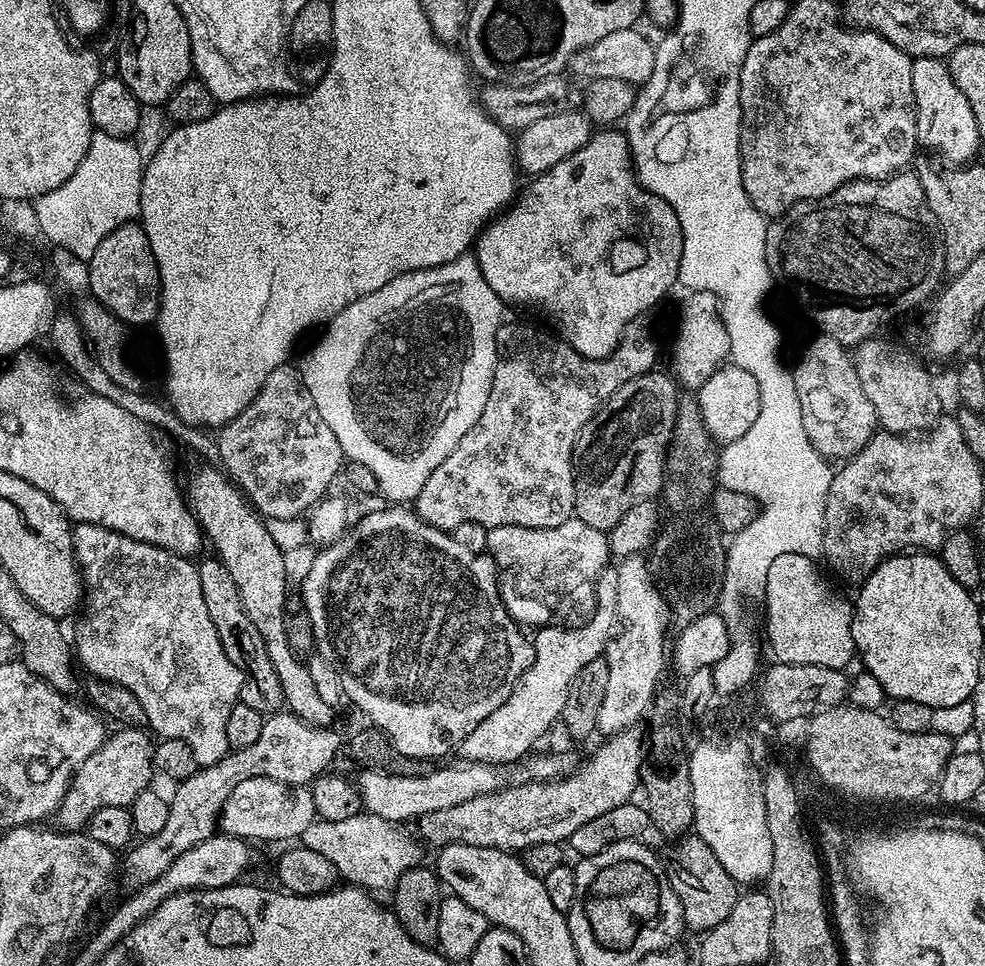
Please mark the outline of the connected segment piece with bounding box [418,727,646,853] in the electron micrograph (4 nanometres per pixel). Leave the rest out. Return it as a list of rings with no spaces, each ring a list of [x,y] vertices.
[[[635,727],[624,732],[613,732],[608,740],[588,761],[581,763],[569,776],[559,779],[533,781],[532,783],[513,784],[497,792],[484,793],[480,797],[470,798],[450,809],[434,810],[419,817],[421,841],[443,846],[446,844],[469,844],[470,846],[490,846],[501,848],[503,852],[515,853],[528,849],[538,843],[556,843],[571,841],[574,830],[590,818],[598,818],[598,814],[606,814],[606,810],[614,810],[614,806],[622,806],[637,795],[640,788],[640,769],[646,763],[646,740],[636,733]]]

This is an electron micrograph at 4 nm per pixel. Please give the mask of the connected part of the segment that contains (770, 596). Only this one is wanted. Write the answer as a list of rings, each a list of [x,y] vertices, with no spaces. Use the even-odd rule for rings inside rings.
[[[782,554],[781,557],[774,558],[770,562],[770,567],[767,570],[767,582],[764,584],[764,591],[762,593],[762,600],[766,602],[766,632],[768,634],[768,642],[772,648],[773,656],[779,663],[794,664],[794,665],[826,665],[830,669],[842,670],[849,667],[850,660],[855,659],[855,650],[853,636],[852,636],[852,613],[854,611],[851,601],[848,601],[842,596],[841,592],[833,588],[833,586],[826,582],[821,574],[818,572],[816,562],[809,556],[802,554]]]

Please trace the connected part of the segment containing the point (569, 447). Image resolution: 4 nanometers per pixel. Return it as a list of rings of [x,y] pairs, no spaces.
[[[643,315],[631,320],[620,344],[605,360],[586,358],[575,352],[567,340],[556,334],[551,336],[540,328],[501,323],[498,344],[502,355],[496,365],[486,410],[482,410],[478,422],[466,430],[462,442],[450,450],[450,458],[426,478],[426,486],[422,486],[414,501],[416,513],[426,523],[445,530],[453,530],[462,523],[481,524],[487,529],[498,526],[545,528],[562,526],[562,522],[573,519],[576,507],[572,455],[576,436],[601,404],[626,381],[657,367],[660,344],[648,319]]]

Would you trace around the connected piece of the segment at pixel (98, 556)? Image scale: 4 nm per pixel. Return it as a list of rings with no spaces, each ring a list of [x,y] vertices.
[[[76,524],[72,530],[72,545],[76,551],[76,562],[80,565],[82,584],[86,589],[86,595],[82,600],[84,617],[76,624],[76,640],[74,636],[74,656],[79,667],[81,669],[84,667],[89,677],[108,680],[110,683],[116,683],[133,691],[138,701],[142,702],[143,709],[146,710],[147,727],[157,737],[165,740],[178,738],[186,742],[186,746],[194,750],[194,758],[199,767],[205,768],[217,764],[230,750],[226,742],[226,721],[230,719],[230,710],[240,699],[244,673],[238,666],[234,666],[234,662],[230,662],[230,658],[226,658],[226,650],[222,650],[222,638],[218,638],[218,630],[214,630],[214,622],[206,610],[205,600],[202,599],[202,582],[198,582],[197,565],[189,557],[179,556],[153,544],[138,542],[126,534],[118,534],[106,526],[97,524]]]

